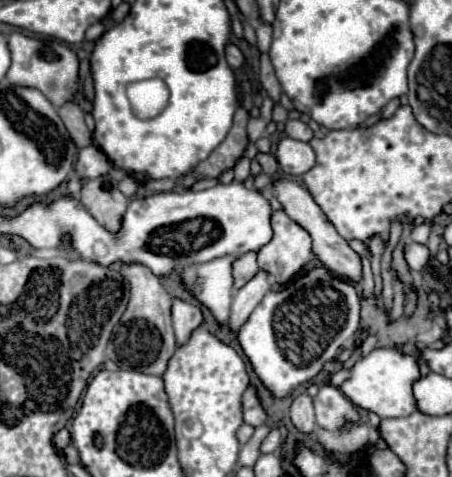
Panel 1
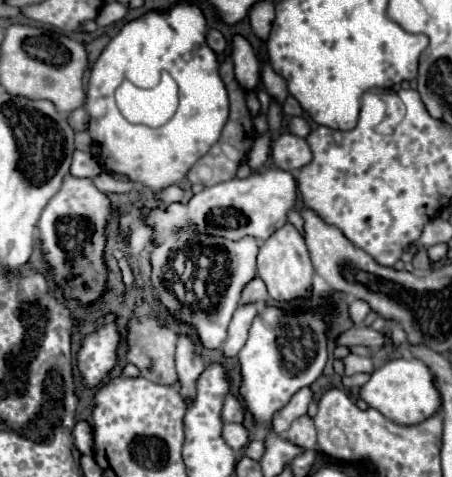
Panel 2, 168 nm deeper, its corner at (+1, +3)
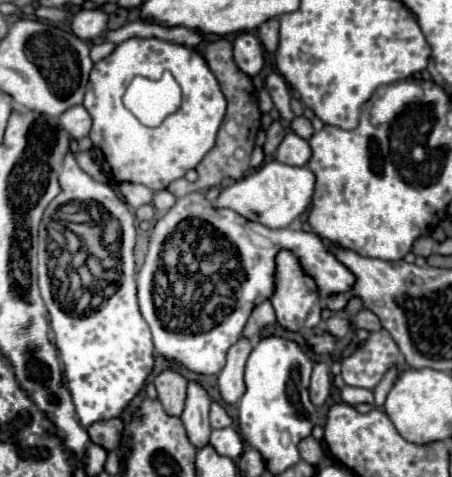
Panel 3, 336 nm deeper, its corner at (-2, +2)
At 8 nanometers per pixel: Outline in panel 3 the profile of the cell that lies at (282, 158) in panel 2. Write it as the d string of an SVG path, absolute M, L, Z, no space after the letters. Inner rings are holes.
M288 132L276 150L276 160L288 166L306 166L310 156L312 156L310 144L294 132Z

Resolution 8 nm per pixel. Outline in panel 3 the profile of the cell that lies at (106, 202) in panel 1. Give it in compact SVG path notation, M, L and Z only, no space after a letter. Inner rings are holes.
M164 368L154 378L154 386L164 410L168 414L180 416L184 408L184 398L186 398L186 378L172 368Z

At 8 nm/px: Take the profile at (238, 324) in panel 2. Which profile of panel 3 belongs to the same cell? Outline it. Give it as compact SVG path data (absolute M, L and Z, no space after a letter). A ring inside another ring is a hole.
M242 336L230 350L224 368L218 374L218 388L222 400L228 404L236 404L244 394L244 364L252 350L250 338Z

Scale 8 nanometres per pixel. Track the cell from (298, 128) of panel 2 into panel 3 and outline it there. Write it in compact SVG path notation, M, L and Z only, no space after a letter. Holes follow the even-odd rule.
M304 116L294 118L294 120L290 122L290 128L292 128L300 138L304 138L304 140L308 140L308 138L314 134L310 120L308 120L308 118L304 118Z

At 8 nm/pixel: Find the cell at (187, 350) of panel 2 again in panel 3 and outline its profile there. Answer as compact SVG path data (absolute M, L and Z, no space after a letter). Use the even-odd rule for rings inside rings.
M190 380L188 388L186 388L186 404L184 404L180 418L186 426L190 442L196 448L208 444L208 434L212 432L210 422L208 422L210 404L212 404L212 400L210 400L208 392L204 390L204 386L196 380Z

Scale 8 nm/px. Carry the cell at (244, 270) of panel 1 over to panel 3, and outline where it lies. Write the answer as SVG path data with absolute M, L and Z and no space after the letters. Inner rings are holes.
M264 300L262 304L258 304L248 322L246 322L246 328L244 328L244 336L246 338L256 338L260 334L260 330L266 326L266 324L272 324L276 322L276 314L274 314L274 308L270 304L270 300Z

